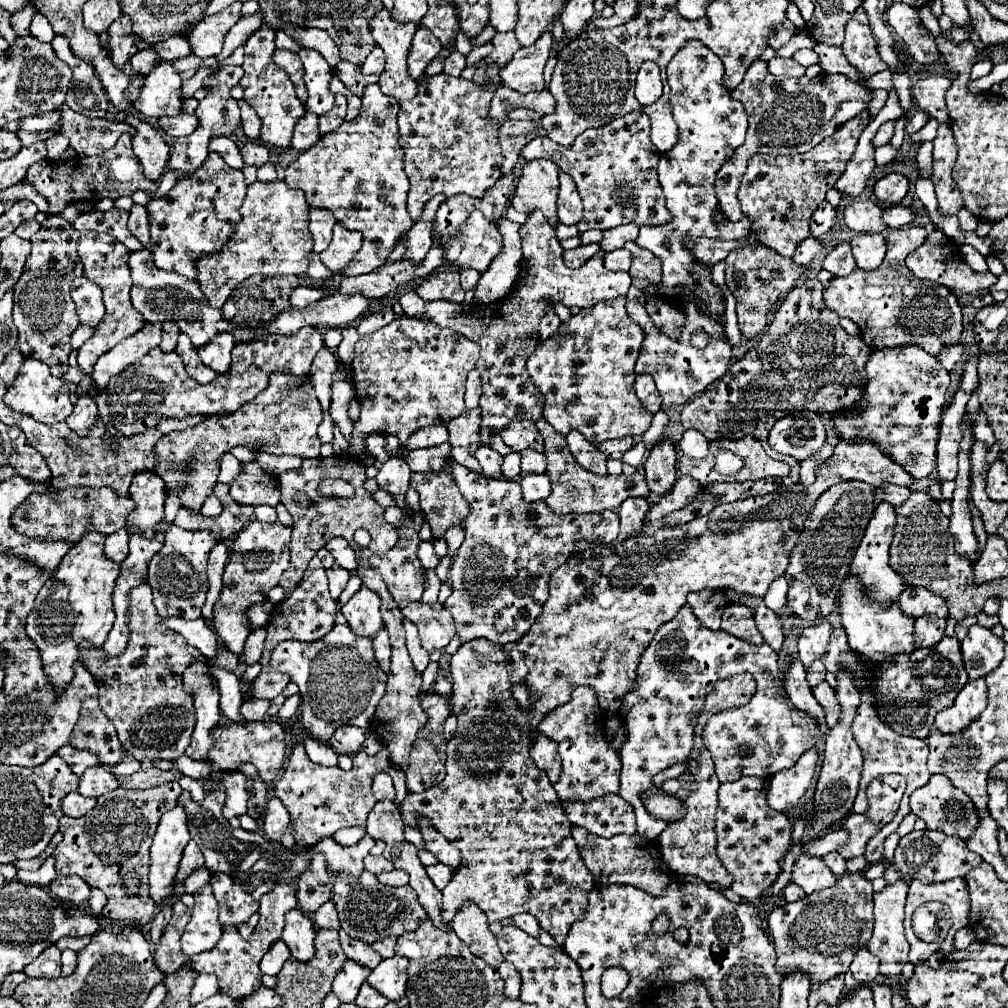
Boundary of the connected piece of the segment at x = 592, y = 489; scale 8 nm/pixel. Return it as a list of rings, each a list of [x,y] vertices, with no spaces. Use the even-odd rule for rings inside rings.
[[[543,417],[535,425],[541,431],[543,441],[545,441],[545,451],[543,451],[543,455],[547,457],[545,473],[551,479],[551,495],[545,499],[545,503],[555,515],[597,513],[597,511],[605,511],[605,509],[617,509],[629,497],[647,497],[649,495],[649,487],[641,473],[635,473],[635,475],[621,473],[621,475],[605,475],[605,477],[593,475],[573,459],[565,437],[561,433],[557,433]]]

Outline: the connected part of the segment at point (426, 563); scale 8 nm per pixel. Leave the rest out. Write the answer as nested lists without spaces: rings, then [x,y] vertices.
[[[421,541],[419,543],[418,559],[421,562],[421,565],[424,569],[435,569],[441,558],[437,557],[437,554],[434,551],[433,544],[429,541]]]

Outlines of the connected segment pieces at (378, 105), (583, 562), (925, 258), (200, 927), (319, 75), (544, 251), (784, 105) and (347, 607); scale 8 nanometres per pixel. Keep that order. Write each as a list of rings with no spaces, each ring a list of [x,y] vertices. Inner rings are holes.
[[[367,85],[357,119],[341,123],[285,169],[285,183],[291,189],[305,191],[311,207],[329,209],[347,229],[363,233],[363,247],[349,265],[333,277],[323,279],[325,287],[321,291],[325,297],[339,287],[341,279],[381,267],[389,249],[393,249],[393,241],[411,229],[411,217],[405,209],[409,181],[403,169],[403,149],[397,143],[397,113],[399,103],[393,97],[383,95],[379,85]]]
[[[839,441],[835,453],[817,469],[817,479],[809,487],[791,485],[781,493],[719,505],[711,513],[673,529],[659,527],[653,531],[653,527],[643,525],[639,533],[615,547],[593,547],[585,553],[571,555],[551,573],[549,599],[521,641],[499,645],[489,639],[473,639],[457,649],[451,657],[451,677],[453,713],[457,715],[459,725],[447,741],[447,775],[439,785],[425,789],[423,793],[409,793],[401,803],[405,823],[415,825],[417,817],[425,815],[433,827],[461,851],[461,865],[457,869],[461,875],[453,875],[443,889],[445,921],[451,921],[457,907],[469,899],[487,913],[489,923],[503,921],[517,913],[531,913],[543,931],[553,935],[559,945],[565,943],[569,927],[585,911],[587,895],[593,889],[595,879],[581,861],[579,849],[571,837],[571,823],[547,773],[529,757],[529,731],[537,729],[551,710],[569,701],[569,695],[577,685],[591,685],[597,691],[601,707],[609,713],[617,713],[621,697],[633,689],[641,653],[647,649],[657,627],[671,621],[671,617],[677,615],[677,609],[685,605],[687,593],[729,587],[737,589],[737,593],[763,597],[769,583],[785,573],[791,551],[797,545],[803,523],[815,501],[841,479],[861,479],[873,487],[881,483],[911,485],[909,473],[901,469],[901,465],[895,465],[895,461],[891,461],[875,443]],[[519,683],[527,687],[531,699],[531,707],[527,709],[521,709],[511,693]]]
[[[933,229],[933,233],[927,235],[925,243],[921,247],[917,247],[913,253],[907,255],[907,267],[911,269],[911,273],[919,279],[929,279],[935,283],[945,285],[951,291],[963,291],[963,293],[973,293],[973,291],[985,291],[991,285],[997,283],[997,277],[993,273],[975,273],[969,269],[969,265],[961,259],[959,253],[959,245],[953,243],[949,237],[945,237],[945,233],[941,229]]]
[[[209,887],[199,889],[195,895],[195,907],[191,921],[187,923],[187,941],[191,941],[191,955],[199,955],[217,945],[221,937],[221,925],[217,925],[217,901]]]
[[[299,47],[297,55],[301,57],[303,67],[305,67],[305,85],[309,91],[305,109],[317,115],[327,113],[335,103],[335,95],[329,87],[329,81],[333,79],[333,69],[329,67],[329,63],[323,59],[319,51]]]
[[[533,211],[525,225],[521,225],[521,273],[515,289],[503,299],[489,305],[467,305],[453,301],[423,301],[415,291],[407,291],[401,295],[399,303],[407,317],[417,317],[423,321],[431,321],[439,327],[449,327],[455,333],[461,333],[481,347],[481,357],[475,369],[481,375],[483,395],[479,399],[481,409],[481,443],[475,451],[475,459],[479,461],[485,477],[503,479],[501,463],[503,455],[495,453],[489,447],[489,437],[499,435],[509,423],[521,419],[537,421],[543,413],[543,397],[533,385],[525,361],[533,353],[538,342],[538,327],[541,317],[551,311],[557,303],[565,307],[581,307],[589,309],[601,301],[609,301],[619,295],[627,295],[631,277],[627,271],[579,271],[569,269],[563,263],[563,249],[555,235],[555,229],[545,221],[541,211]]]
[[[755,59],[747,69],[743,81],[731,91],[731,97],[745,105],[749,115],[747,139],[741,147],[735,149],[733,157],[717,171],[715,193],[721,205],[721,211],[729,221],[739,221],[743,217],[737,201],[737,189],[745,173],[747,161],[757,155],[797,155],[813,149],[825,137],[833,135],[845,121],[859,115],[873,99],[873,91],[857,81],[851,81],[845,75],[817,75],[815,79],[799,77],[775,77],[769,73],[767,63]]]
[[[361,587],[343,607],[343,615],[351,629],[361,637],[375,637],[377,631],[383,627],[383,619],[379,613],[381,599],[377,593],[369,591],[367,587]]]

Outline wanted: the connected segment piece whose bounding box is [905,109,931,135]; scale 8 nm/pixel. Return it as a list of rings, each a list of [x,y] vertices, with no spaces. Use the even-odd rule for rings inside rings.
[[[921,109],[913,111],[913,115],[909,117],[909,123],[907,123],[907,127],[905,127],[905,133],[907,133],[907,135],[917,133],[929,119],[931,119],[931,117],[929,117],[925,111],[921,111]]]

